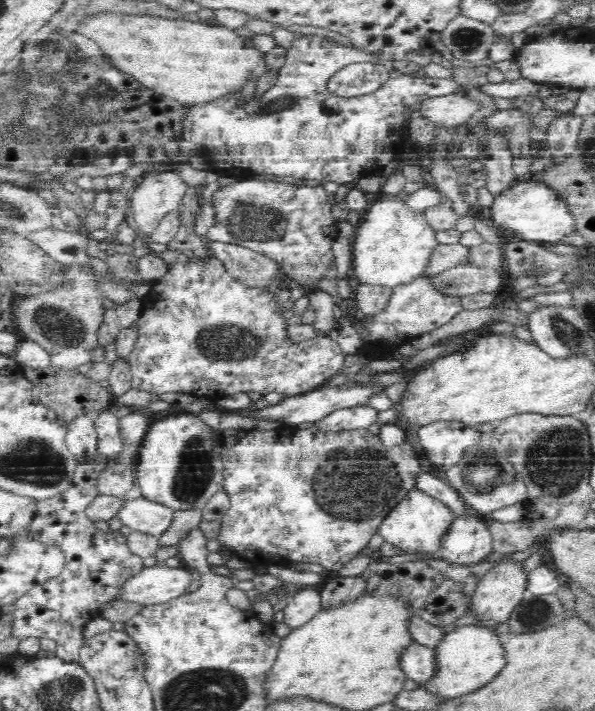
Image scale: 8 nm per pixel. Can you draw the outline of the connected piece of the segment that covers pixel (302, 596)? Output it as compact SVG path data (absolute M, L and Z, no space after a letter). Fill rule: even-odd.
M302 586L289 597L286 606L283 608L284 622L292 629L298 628L298 626L312 620L322 607L319 587Z

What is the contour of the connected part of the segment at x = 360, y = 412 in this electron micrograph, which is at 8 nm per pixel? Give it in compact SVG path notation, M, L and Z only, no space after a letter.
M360 405L348 408L339 408L332 411L326 418L318 421L318 428L338 432L340 430L354 430L379 426L380 410L369 405Z

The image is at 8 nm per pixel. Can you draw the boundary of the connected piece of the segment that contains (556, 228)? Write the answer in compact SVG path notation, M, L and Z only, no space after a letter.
M533 177L517 179L512 186L497 192L490 206L491 224L497 225L505 233L518 235L524 240L543 245L561 242L562 238L575 230L575 222L568 207L554 192Z

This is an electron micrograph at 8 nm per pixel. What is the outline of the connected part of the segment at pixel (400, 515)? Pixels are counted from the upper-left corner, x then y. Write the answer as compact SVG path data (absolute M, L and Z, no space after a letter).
M411 488L394 505L394 508L387 512L378 528L379 534L384 541L388 541L396 547L407 551L418 551L430 554L439 553L439 540L452 520L454 511L438 499L419 488Z

